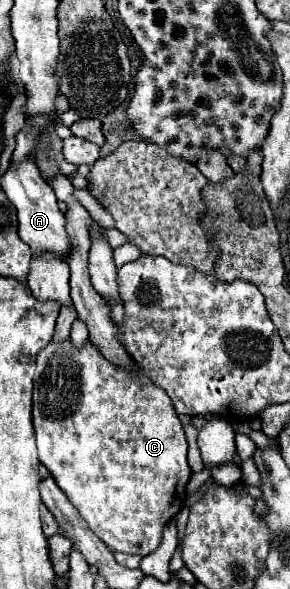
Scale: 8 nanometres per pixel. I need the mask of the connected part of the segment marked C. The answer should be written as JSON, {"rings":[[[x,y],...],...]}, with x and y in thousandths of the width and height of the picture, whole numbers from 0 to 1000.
{"rings":[[[228,577],[228,581],[172,581],[159,591],[145,591],[131,598],[131,608],[124,608],[117,699],[110,703],[117,703],[131,778],[172,798],[172,805],[186,808],[186,815],[200,818],[200,825],[214,829],[214,835],[269,862],[276,876],[303,886],[303,896],[393,937],[434,937],[434,941],[476,941],[476,944],[503,944],[503,941],[531,937],[545,930],[545,924],[559,920],[559,900],[566,900],[566,893],[628,866],[628,859],[641,852],[641,822],[648,822],[648,815],[662,808],[662,798],[655,798],[655,791],[641,784],[641,767],[648,767],[641,740],[634,740],[628,720],[614,713],[614,703],[600,699],[593,683],[572,672],[572,666],[545,662],[545,655],[531,655],[531,649],[490,632],[490,625],[476,625],[469,632],[448,635],[448,632],[434,632],[434,628],[379,618],[331,594],[331,587],[317,587],[317,581],[297,581],[276,591],[248,587],[241,577]]]}

